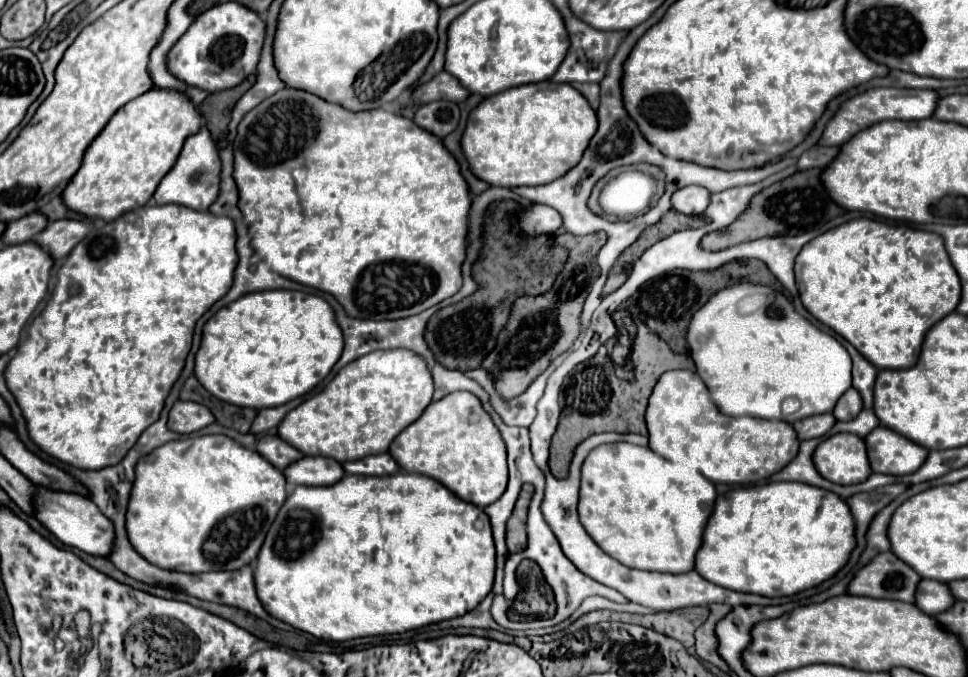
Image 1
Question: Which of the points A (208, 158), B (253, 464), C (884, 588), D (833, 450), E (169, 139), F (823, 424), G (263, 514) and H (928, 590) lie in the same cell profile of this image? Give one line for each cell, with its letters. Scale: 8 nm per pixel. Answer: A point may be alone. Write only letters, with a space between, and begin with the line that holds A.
A
B G
C
D
E
F
H

